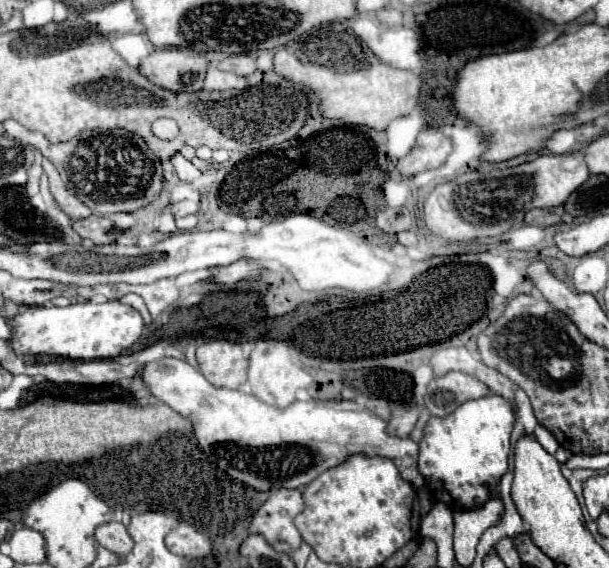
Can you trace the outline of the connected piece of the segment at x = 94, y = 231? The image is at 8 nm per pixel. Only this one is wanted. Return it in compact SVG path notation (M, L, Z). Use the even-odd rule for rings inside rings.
M90 215L86 219L80 219L80 221L74 221L72 223L74 231L84 237L84 239L90 239L94 241L96 245L108 245L108 243L114 243L116 237L118 237L118 229L112 225L110 219L106 217L96 217L96 215Z

